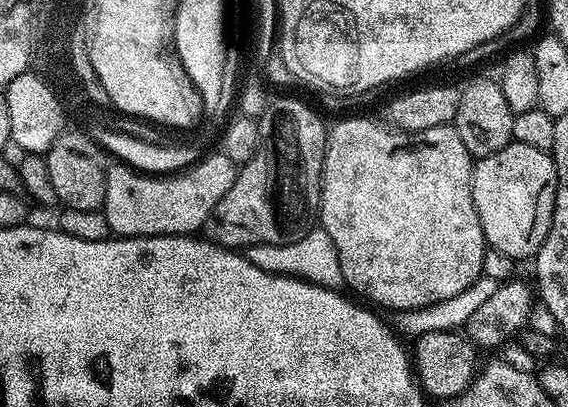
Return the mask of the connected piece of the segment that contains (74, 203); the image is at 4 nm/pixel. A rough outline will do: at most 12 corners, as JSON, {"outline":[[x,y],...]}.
{"outline":[[65,129],[43,155],[62,208],[100,211],[107,155]]}

